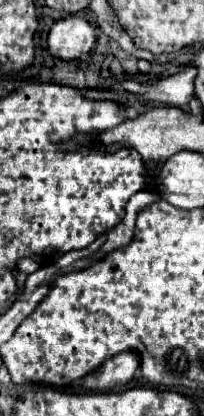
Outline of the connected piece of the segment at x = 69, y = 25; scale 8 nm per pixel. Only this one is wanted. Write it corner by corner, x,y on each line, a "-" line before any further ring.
68,16
58,22
48,32
48,52
64,62
78,60
88,54
94,46
94,28
86,18

